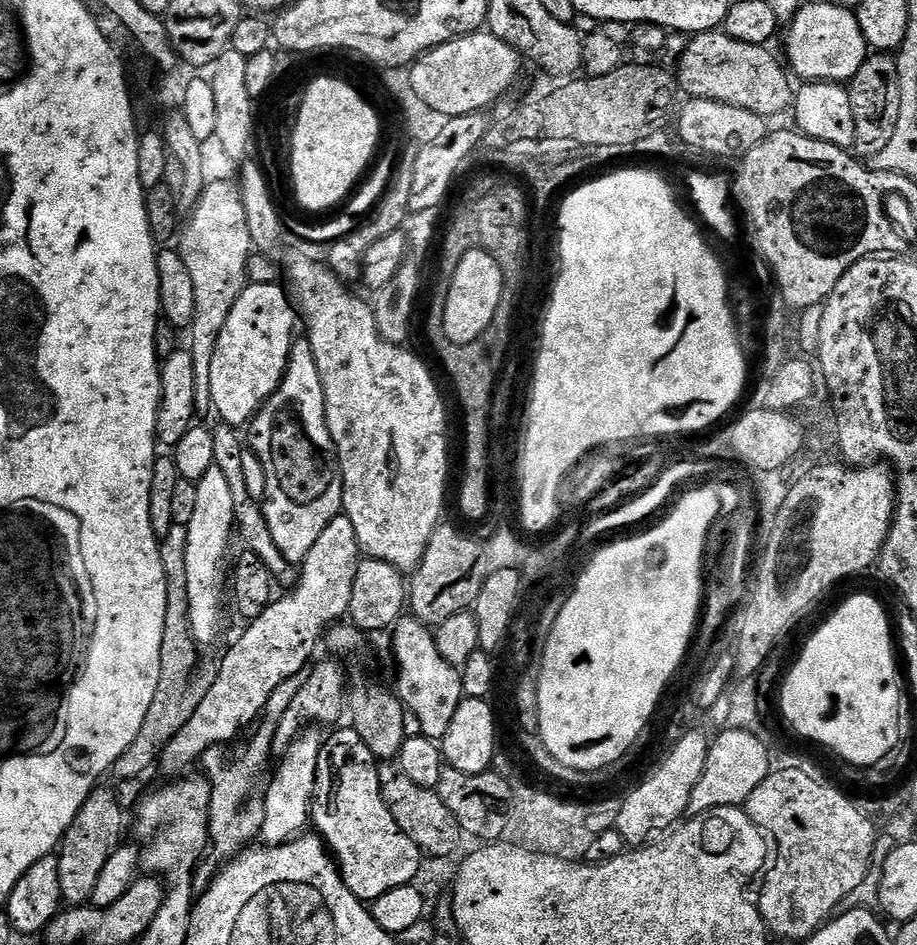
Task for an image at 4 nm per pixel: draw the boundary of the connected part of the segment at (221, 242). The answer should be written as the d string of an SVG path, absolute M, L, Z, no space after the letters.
M228 180L208 182L202 190L201 197L193 206L193 210L186 216L178 232L178 251L182 262L186 262L186 271L194 282L194 322L187 329L186 336L192 339L190 351L194 358L194 402L197 413L211 413L213 411L212 395L210 394L210 362L214 362L214 354L218 346L218 338L222 338L222 326L226 326L226 318L230 318L230 310L234 310L234 302L242 294L242 290L249 285L248 258L253 254L253 244L246 213L240 201L240 189Z

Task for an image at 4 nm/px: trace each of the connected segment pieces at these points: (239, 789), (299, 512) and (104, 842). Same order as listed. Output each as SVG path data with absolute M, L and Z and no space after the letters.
M307 669L300 671L298 676L286 679L274 690L273 694L270 694L264 713L253 731L254 736L243 754L227 770L222 770L223 749L221 747L206 750L206 754L201 757L200 764L204 766L203 773L211 786L210 806L208 807L209 847L192 874L192 891L195 895L199 896L204 893L220 869L228 864L237 853L243 851L253 841L251 840L253 837L256 838L259 835L264 822L263 803L245 803L251 798L251 789L272 758L274 734L277 733L277 727L281 724L283 715L294 702L295 695L304 685L308 673Z
M307 338L293 339L292 349L288 358L288 368L284 372L284 377L278 386L278 390L274 390L271 398L257 410L256 415L252 417L250 423L247 425L246 431L248 431L248 438L246 436L247 447L250 449L251 455L253 452L260 459L260 468L264 471L264 498L262 497L262 507L266 518L266 525L269 526L270 535L274 538L274 544L281 551L282 556L292 565L299 566L303 564L306 554L310 554L314 542L318 542L318 537L322 534L322 530L326 530L326 526L334 517L341 515L344 506L344 478L340 475L340 461L336 459L336 447L334 446L332 435L326 422L324 387L322 386L322 378L318 374L318 366L314 362L314 350L310 350L310 342Z
M97 786L82 802L82 810L70 822L70 826L64 829L64 839L60 842L56 861L58 862L58 886L60 887L60 899L68 906L84 906L89 903L94 886L98 877L102 873L102 868L116 848L122 844L120 835L124 832L124 812L116 805L116 796L112 792L107 792L104 786Z

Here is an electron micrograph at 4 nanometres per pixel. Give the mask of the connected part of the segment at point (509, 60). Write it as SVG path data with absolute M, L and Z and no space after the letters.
M487 30L439 44L411 65L410 82L421 103L448 117L483 113L495 100L500 100L516 84L522 57L504 40Z

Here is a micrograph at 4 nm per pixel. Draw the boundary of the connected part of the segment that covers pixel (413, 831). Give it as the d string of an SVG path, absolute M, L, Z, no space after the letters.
M392 762L379 765L380 793L390 810L394 814L394 822L398 822L400 829L420 847L421 853L428 858L448 858L460 844L462 833L454 814L446 810L446 802L435 790L420 788L418 782L410 782L406 774L402 774L399 767Z

